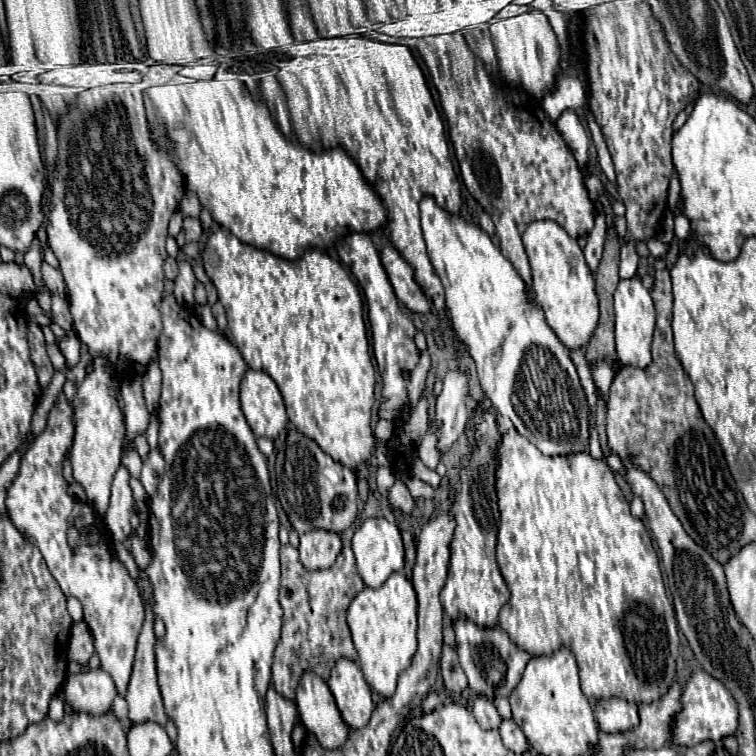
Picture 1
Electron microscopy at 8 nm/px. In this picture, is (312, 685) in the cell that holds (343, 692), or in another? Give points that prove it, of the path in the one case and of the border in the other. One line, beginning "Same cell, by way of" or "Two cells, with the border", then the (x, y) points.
Two cells, with the border (326, 680), (342, 720), (344, 720), (346, 726), (351, 731)

